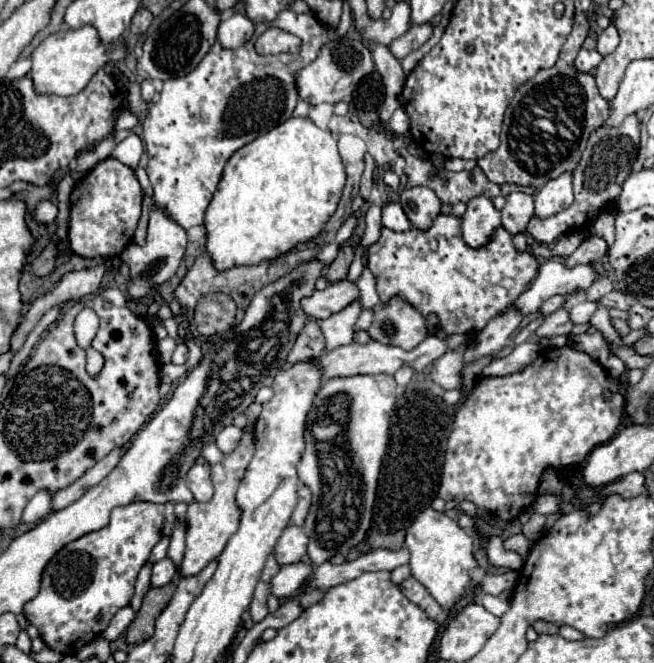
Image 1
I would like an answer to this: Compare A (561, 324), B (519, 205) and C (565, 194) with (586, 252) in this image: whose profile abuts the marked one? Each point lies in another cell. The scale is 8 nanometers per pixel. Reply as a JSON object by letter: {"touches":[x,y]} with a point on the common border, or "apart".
{"A":"apart","B":"apart","C":"apart"}

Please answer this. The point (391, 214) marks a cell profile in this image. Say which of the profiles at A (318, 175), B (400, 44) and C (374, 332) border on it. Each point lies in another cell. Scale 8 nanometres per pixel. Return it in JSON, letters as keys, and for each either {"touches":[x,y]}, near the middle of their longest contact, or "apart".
{"A":"apart","B":"apart","C":"apart"}

